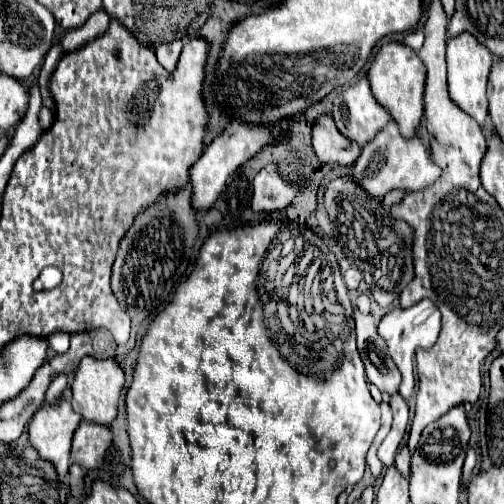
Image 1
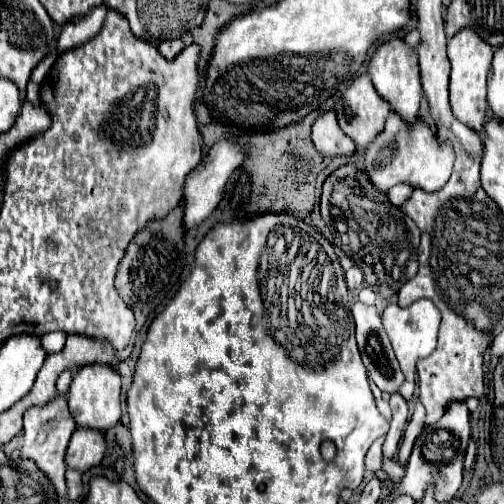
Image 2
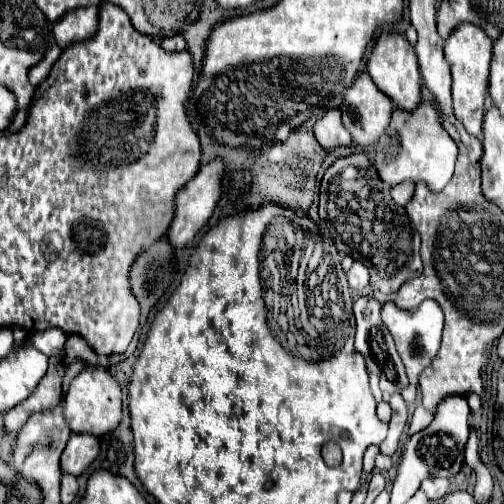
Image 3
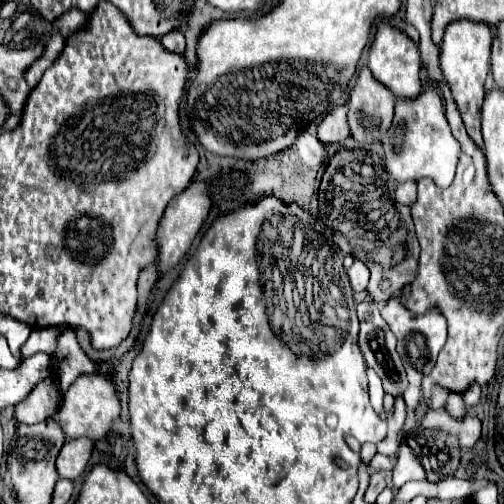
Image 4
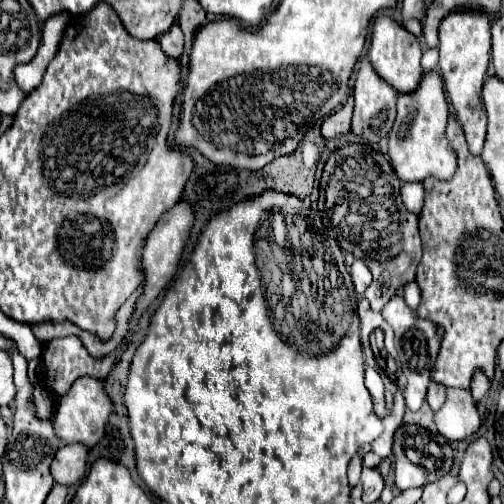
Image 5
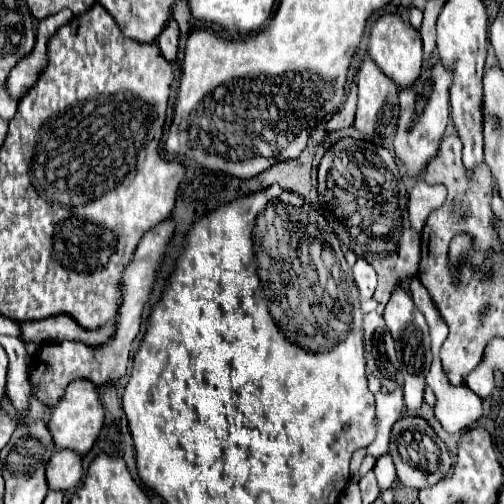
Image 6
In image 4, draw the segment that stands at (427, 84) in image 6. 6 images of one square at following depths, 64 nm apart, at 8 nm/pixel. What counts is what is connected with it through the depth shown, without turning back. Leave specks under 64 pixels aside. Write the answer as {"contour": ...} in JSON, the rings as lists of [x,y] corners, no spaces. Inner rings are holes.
{"contour":[[[428,84],[416,98],[398,98],[394,122],[382,138],[386,152],[386,170],[396,182],[418,182],[420,178],[432,178],[440,188],[448,188],[456,174],[460,158],[460,144],[450,134],[450,126],[444,112],[444,102],[436,84]]]}

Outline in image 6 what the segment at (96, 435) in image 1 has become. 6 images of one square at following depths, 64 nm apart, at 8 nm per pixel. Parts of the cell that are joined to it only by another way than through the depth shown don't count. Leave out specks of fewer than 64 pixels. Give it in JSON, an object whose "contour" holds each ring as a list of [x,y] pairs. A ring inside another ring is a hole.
{"contour":[[[60,450],[56,452],[46,466],[46,480],[50,490],[66,492],[76,488],[82,478],[82,458],[76,452]]]}

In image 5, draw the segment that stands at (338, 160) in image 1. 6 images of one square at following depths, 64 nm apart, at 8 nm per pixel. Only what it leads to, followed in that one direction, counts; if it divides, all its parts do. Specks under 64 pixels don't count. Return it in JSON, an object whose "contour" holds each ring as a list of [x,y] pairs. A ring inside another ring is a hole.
{"contour":[[[348,96],[346,104],[336,112],[332,114],[328,120],[324,120],[322,124],[322,136],[324,138],[334,138],[334,136],[340,136],[344,132],[350,132],[350,122],[352,122],[352,96]]]}

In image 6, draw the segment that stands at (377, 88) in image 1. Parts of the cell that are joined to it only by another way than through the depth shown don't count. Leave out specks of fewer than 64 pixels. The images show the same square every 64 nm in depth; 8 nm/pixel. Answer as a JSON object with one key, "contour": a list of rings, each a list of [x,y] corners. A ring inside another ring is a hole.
{"contour":[[[384,14],[372,24],[368,54],[386,76],[396,80],[400,88],[410,86],[420,76],[422,60],[424,60],[420,32],[412,28],[412,24],[408,24],[408,20],[404,20],[400,14]]]}

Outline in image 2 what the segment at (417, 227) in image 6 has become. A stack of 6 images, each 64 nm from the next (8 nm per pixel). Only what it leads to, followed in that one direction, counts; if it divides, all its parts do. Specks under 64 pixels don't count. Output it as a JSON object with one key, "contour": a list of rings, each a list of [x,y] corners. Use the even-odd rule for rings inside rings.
{"contour":[[[410,184],[394,186],[394,188],[390,188],[390,190],[388,190],[388,200],[390,200],[394,206],[402,206],[402,204],[410,198],[412,190],[414,190],[414,188],[412,188]]]}

